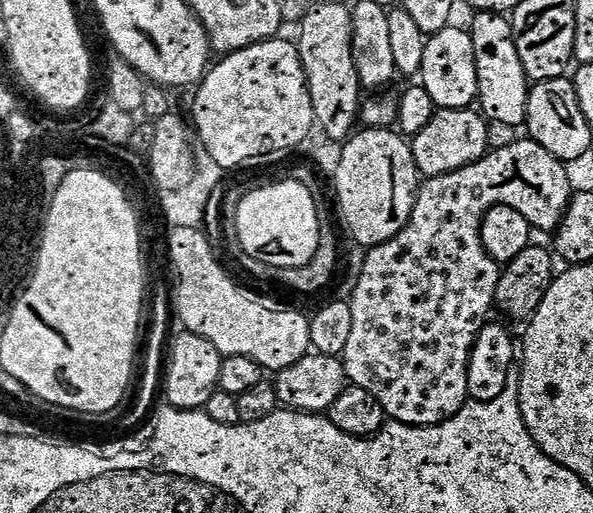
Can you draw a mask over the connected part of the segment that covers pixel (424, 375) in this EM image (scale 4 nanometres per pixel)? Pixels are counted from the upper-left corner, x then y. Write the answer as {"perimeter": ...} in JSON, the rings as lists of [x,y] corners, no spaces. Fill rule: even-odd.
{"perimeter":[[[518,138],[510,146],[487,152],[474,164],[464,166],[460,170],[452,170],[448,174],[423,179],[412,210],[412,218],[408,218],[404,230],[400,230],[400,234],[396,234],[396,238],[383,244],[377,244],[375,248],[369,249],[365,253],[362,269],[358,272],[358,281],[354,284],[354,293],[348,296],[352,310],[352,334],[349,335],[348,344],[340,355],[340,359],[346,369],[347,381],[355,388],[368,390],[368,394],[372,394],[372,398],[376,398],[376,402],[380,402],[380,406],[391,421],[399,424],[419,424],[420,426],[443,424],[445,420],[452,419],[467,404],[469,358],[477,336],[491,319],[490,308],[492,310],[495,307],[494,295],[500,273],[498,261],[493,260],[486,253],[485,246],[482,245],[482,219],[488,214],[488,210],[492,210],[498,204],[504,204],[523,214],[531,229],[550,231],[550,233],[557,231],[559,225],[562,224],[563,214],[566,213],[572,195],[570,176],[566,173],[566,168],[567,165],[563,161],[548,154],[548,150],[544,150],[544,146],[540,146],[535,140]]]}

